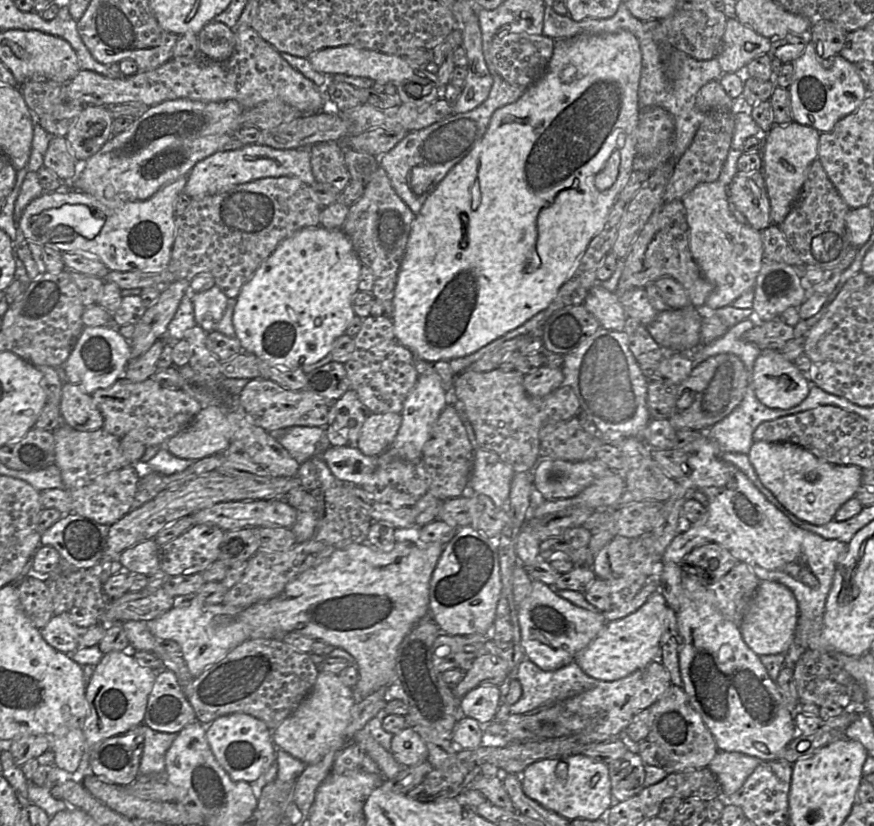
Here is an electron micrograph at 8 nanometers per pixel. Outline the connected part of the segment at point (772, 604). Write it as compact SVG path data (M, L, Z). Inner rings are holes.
M761 581L740 624L742 638L758 656L786 654L794 638L798 617L797 600L787 586L776 581Z

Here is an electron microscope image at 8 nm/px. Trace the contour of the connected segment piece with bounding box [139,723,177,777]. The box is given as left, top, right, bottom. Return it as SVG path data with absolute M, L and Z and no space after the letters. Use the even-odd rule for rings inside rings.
M142 723L144 732L144 748L139 765L139 774L164 775L165 756L177 733L167 733L154 730Z

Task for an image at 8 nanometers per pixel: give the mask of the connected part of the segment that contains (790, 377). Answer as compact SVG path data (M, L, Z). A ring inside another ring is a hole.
M774 349L761 350L753 366L751 384L762 404L777 409L789 409L801 403L807 397L811 385L793 361L785 359Z

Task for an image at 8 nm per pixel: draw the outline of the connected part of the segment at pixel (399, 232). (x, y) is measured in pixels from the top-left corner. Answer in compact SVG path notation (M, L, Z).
M379 165L366 184L361 198L349 207L347 218L342 226L361 263L372 270L374 284L371 294L374 299L381 302L384 314L390 318L393 312L397 274L414 219L415 214L397 195L386 171Z

